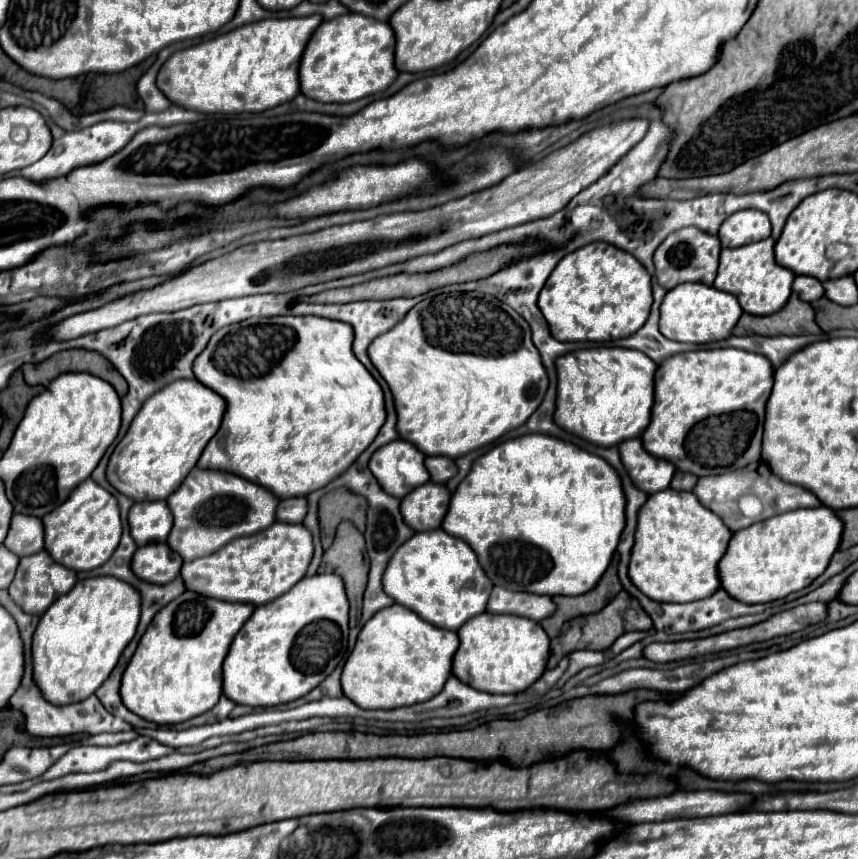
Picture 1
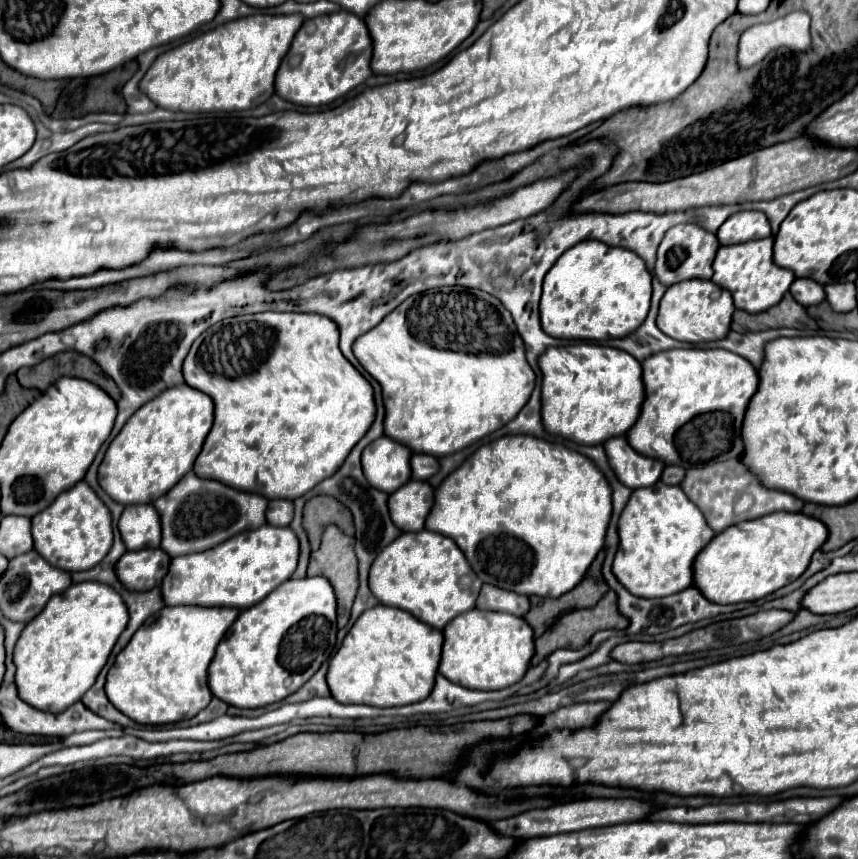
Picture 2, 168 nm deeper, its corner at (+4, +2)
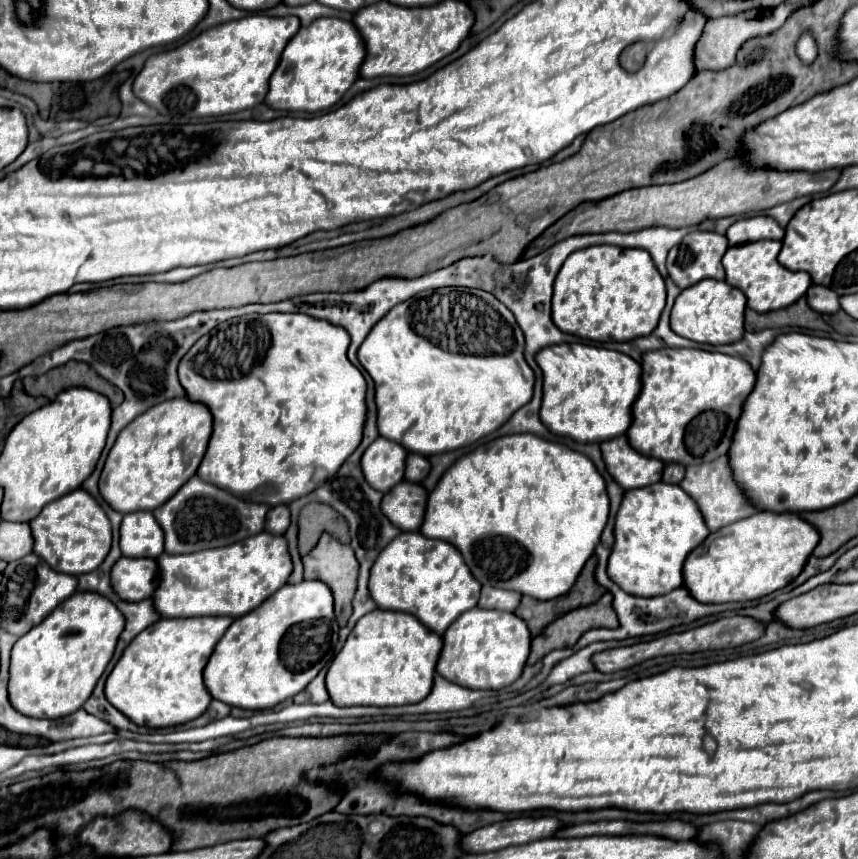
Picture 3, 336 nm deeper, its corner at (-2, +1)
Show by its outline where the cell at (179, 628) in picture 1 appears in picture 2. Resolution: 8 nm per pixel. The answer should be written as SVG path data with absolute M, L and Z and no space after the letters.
M166 606L158 612L156 620L150 620L138 628L132 636L128 646L118 654L114 666L106 678L106 694L108 700L124 712L128 718L136 720L138 724L172 724L186 718L196 716L204 710L210 700L212 692L208 686L208 666L214 658L218 642L224 638L228 628L238 618L236 608L206 608L206 606Z

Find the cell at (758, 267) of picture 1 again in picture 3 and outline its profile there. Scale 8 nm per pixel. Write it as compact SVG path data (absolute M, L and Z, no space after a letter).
M780 241L746 243L740 247L730 247L722 259L726 269L726 283L738 287L748 297L748 307L758 313L784 309L796 303L800 297L806 295L808 287L812 285L812 277L808 277L808 273L788 271L778 263L780 247L782 247Z

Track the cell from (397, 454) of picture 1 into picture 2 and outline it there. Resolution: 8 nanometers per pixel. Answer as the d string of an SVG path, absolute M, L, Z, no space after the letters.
M382 436L362 452L364 476L374 488L392 494L410 480L410 456L410 448Z

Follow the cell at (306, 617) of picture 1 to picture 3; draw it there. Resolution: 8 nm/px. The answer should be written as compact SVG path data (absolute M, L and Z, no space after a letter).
M302 581L284 585L256 611L234 619L204 667L208 693L240 709L272 709L300 693L324 667L332 645L338 643L332 605L328 585L322 581Z

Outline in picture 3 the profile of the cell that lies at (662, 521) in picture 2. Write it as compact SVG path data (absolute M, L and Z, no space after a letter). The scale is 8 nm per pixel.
M660 481L644 489L626 491L616 515L608 577L612 577L620 589L638 597L670 593L670 589L682 585L684 559L708 537L708 533L696 503L680 485Z

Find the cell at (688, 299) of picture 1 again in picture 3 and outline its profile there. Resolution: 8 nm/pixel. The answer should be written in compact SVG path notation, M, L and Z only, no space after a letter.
M704 279L678 295L672 307L670 325L672 331L678 333L680 337L698 343L710 343L710 345L736 343L744 335L744 309L746 309L746 297L744 293L740 293L740 289L730 287L726 281Z

